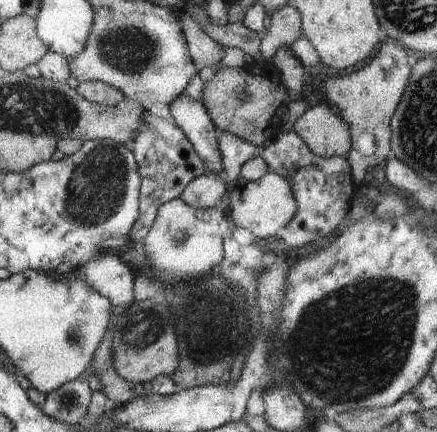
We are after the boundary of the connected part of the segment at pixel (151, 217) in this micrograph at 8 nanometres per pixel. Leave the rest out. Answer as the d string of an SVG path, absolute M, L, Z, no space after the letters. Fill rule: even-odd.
M147 109L131 148L139 165L142 187L139 198L140 217L129 236L131 240L144 241L156 221L160 206L180 198L188 184L206 172L206 166L196 155L188 135L173 119L156 117Z

